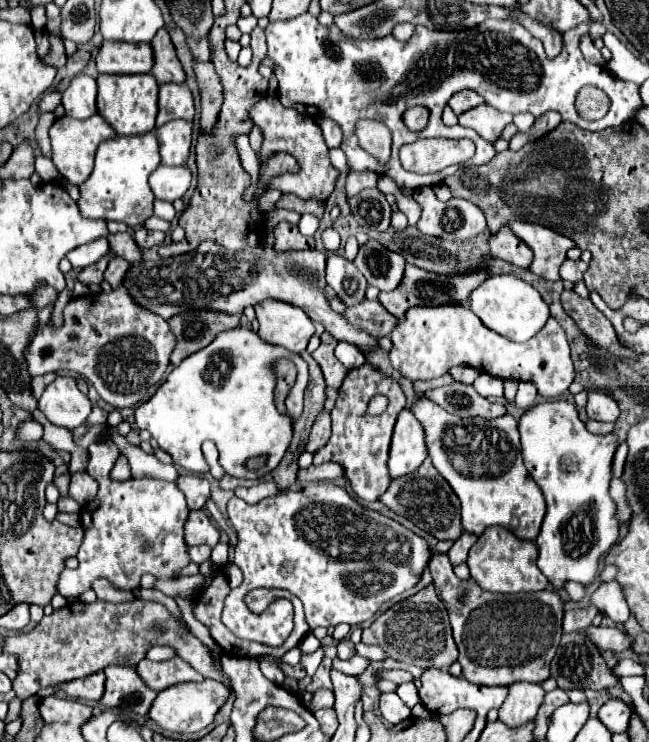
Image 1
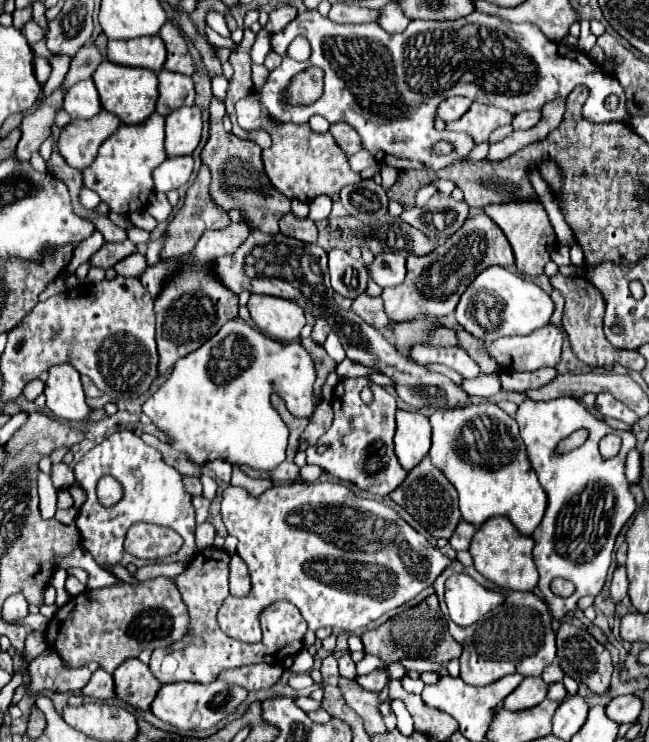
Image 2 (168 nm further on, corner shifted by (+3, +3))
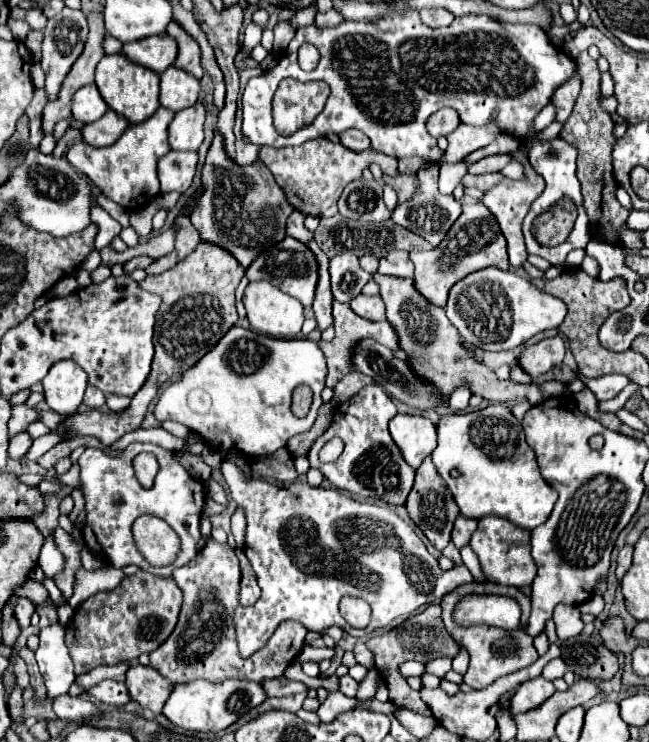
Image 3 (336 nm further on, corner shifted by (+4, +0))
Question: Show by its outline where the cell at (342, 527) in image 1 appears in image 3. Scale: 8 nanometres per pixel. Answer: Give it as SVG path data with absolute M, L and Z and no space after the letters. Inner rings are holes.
M222 460L220 470L230 486L232 498L236 500L238 506L246 510L248 528L246 528L244 552L262 588L262 596L254 606L248 606L248 608L240 606L236 608L236 614L234 614L236 636L238 636L238 646L240 646L242 656L250 656L252 652L260 650L268 642L268 638L274 634L278 624L284 620L300 620L300 624L304 624L312 632L322 632L324 628L338 624L342 630L350 632L350 636L362 638L384 626L393 628L399 626L415 615L420 606L440 602L448 592L456 590L462 584L470 584L474 580L472 574L464 566L454 566L448 572L442 570L438 566L438 560L426 550L424 542L416 536L416 532L396 512L388 508L358 502L350 496L344 496L342 492L334 488L322 488L322 486L314 488L306 482L276 486L262 478L248 478L230 460ZM344 594L364 598L370 604L372 620L366 628L356 630L348 626L346 620L340 616L338 602Z

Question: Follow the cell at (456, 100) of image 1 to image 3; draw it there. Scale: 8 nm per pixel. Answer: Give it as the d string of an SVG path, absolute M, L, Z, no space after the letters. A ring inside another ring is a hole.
M442 108L436 114L432 114L426 122L426 130L430 136L440 138L440 136L448 136L450 132L454 132L458 128L460 120L456 116L456 110L452 108Z

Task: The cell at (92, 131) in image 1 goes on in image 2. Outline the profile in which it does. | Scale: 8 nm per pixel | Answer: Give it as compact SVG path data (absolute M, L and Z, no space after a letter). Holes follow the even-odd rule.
M109 111L97 113L93 119L73 119L67 123L57 137L57 151L65 163L73 169L85 171L93 157L97 157L99 145L121 125L121 121Z

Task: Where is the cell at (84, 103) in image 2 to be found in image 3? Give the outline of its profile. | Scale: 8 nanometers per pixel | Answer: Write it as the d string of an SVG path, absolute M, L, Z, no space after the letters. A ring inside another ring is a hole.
M88 84L88 86L80 88L80 90L74 94L72 114L74 114L76 120L88 124L88 122L94 122L94 120L102 118L106 110L108 110L108 104L106 104L104 98L100 96L96 84Z

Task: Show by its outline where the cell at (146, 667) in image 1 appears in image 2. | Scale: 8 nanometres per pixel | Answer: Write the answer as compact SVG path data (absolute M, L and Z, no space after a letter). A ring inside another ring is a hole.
M215 547L199 551L193 557L193 561L187 565L187 569L177 577L175 585L183 595L183 603L189 609L191 631L185 637L185 641L179 641L169 649L153 651L149 669L161 683L175 683L175 681L211 683L215 681L217 673L223 669L233 669L253 663L281 663L285 657L291 657L303 649L303 635L307 631L307 625L299 609L289 601L277 601L259 615L263 636L261 643L243 643L221 633L215 615L217 609L221 607L221 601L229 593L227 577L229 577L229 555L223 549Z

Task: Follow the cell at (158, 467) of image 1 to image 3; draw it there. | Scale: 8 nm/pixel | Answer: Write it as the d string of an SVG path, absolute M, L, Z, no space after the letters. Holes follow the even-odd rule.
M74 360L56 362L42 380L44 400L58 414L74 414L88 386L86 372Z

